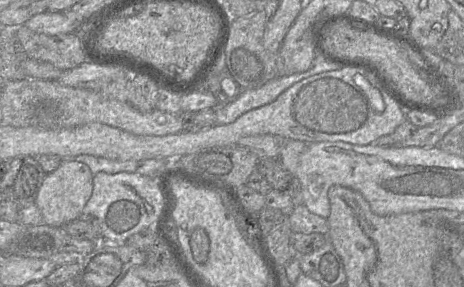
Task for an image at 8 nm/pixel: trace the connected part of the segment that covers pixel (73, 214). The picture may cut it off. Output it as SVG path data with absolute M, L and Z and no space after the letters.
M62 159L56 170L46 174L35 199L35 204L42 214L43 223L59 228L80 218L92 190L93 174L89 167L82 162Z

